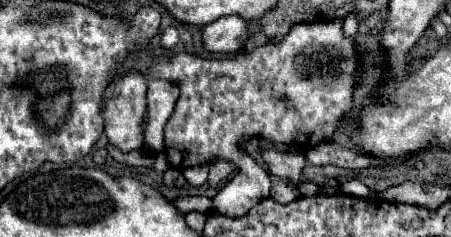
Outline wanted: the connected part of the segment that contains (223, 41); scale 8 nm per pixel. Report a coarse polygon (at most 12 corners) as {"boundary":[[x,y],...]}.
{"boundary":[[222,17],[202,31],[208,53],[236,53],[246,41],[240,17]]}

